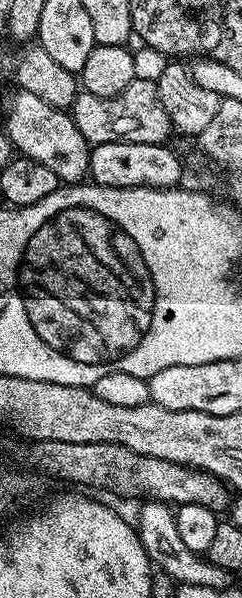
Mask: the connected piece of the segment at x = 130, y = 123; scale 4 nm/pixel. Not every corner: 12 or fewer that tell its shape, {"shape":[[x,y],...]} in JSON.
{"shape":[[155,80],[113,98],[80,91],[69,109],[94,146],[167,144],[171,119]]}

